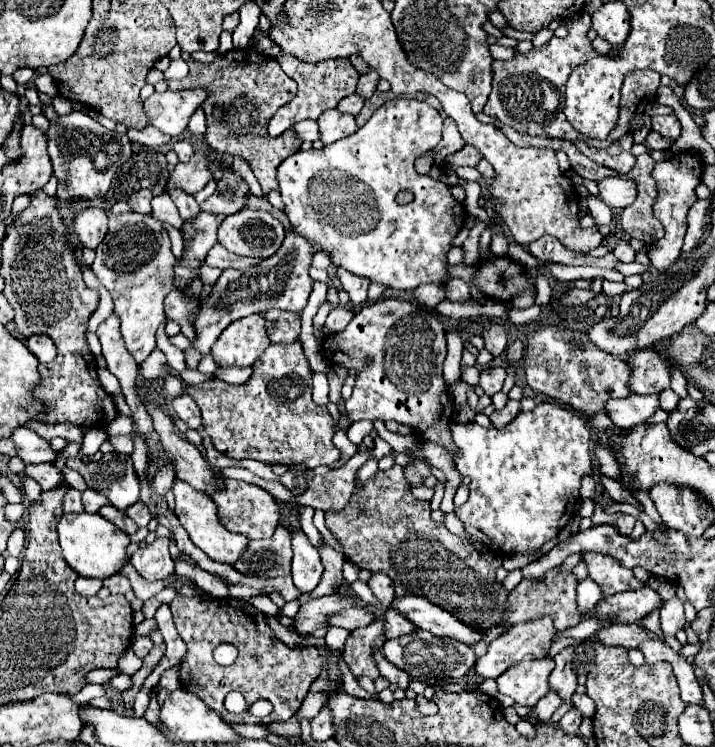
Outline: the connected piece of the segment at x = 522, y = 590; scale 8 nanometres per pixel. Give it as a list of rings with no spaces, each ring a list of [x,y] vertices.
[[[558,569],[548,571],[548,575],[540,583],[532,583],[532,579],[522,579],[520,585],[514,591],[508,593],[508,601],[506,601],[506,607],[504,607],[504,623],[516,625],[516,623],[534,621],[534,619],[548,615],[548,617],[554,619],[554,627],[558,631],[576,625],[580,621],[578,607],[574,605],[576,585],[578,585],[578,581],[576,581],[574,573],[560,575]]]

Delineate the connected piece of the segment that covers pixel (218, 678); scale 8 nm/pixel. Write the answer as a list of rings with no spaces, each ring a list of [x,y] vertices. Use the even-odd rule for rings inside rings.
[[[178,593],[170,601],[170,609],[178,635],[184,637],[188,645],[188,651],[178,665],[180,683],[184,683],[182,687],[186,687],[188,693],[198,695],[208,707],[212,707],[216,713],[222,713],[230,723],[242,725],[256,721],[250,711],[238,715],[226,711],[224,697],[230,691],[240,691],[248,705],[256,699],[268,699],[274,703],[274,711],[268,715],[268,723],[288,721],[304,701],[310,683],[322,671],[322,653],[318,647],[288,647],[274,635],[264,613],[248,601],[184,597]],[[220,643],[238,643],[240,655],[230,667],[220,667],[212,659],[212,651]]]

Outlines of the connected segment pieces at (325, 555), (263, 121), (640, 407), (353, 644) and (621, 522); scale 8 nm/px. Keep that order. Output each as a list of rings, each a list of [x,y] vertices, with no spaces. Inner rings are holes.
[[[324,547],[320,549],[320,555],[322,555],[322,563],[324,563],[324,575],[322,575],[322,581],[318,583],[318,587],[308,593],[308,595],[302,595],[298,601],[300,603],[308,603],[310,597],[316,599],[316,597],[322,597],[322,595],[330,595],[332,589],[336,585],[342,585],[344,583],[344,577],[342,577],[342,563],[344,563],[344,555],[334,551],[332,547]]]
[[[252,47],[232,49],[224,55],[220,55],[214,63],[200,63],[200,61],[190,59],[188,65],[190,65],[190,73],[182,81],[168,81],[168,89],[186,91],[186,89],[200,87],[200,89],[208,91],[208,97],[202,103],[202,109],[206,111],[206,117],[208,117],[208,121],[206,121],[208,145],[218,153],[232,153],[232,155],[244,157],[250,163],[258,183],[262,185],[264,195],[268,197],[270,191],[278,189],[278,181],[276,181],[278,165],[286,157],[296,153],[302,143],[292,131],[286,131],[282,137],[276,137],[276,139],[268,137],[268,133],[266,133],[266,125],[268,125],[270,117],[276,113],[276,107],[282,107],[290,99],[294,99],[294,95],[298,91],[296,81],[290,79],[282,71],[282,67],[278,65],[276,59],[262,55],[262,53],[254,51]],[[214,103],[222,103],[226,107],[220,123],[214,123],[210,117]]]
[[[630,395],[626,399],[612,399],[606,403],[606,413],[620,429],[628,429],[638,423],[646,423],[660,407],[658,395]]]
[[[376,619],[374,623],[370,623],[368,627],[360,627],[354,629],[344,645],[344,659],[350,667],[350,671],[360,677],[366,675],[372,681],[380,677],[376,661],[374,661],[374,653],[382,649],[386,637],[384,637],[384,619]]]
[[[620,515],[616,521],[616,527],[618,527],[620,535],[630,535],[634,529],[634,523],[636,523],[636,519],[632,515]]]

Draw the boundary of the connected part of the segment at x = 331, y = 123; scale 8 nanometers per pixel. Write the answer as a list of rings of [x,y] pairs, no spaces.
[[[336,109],[332,111],[324,111],[318,117],[318,127],[320,127],[320,141],[322,143],[334,143],[346,135],[352,135],[356,131],[356,123],[354,123],[354,115],[346,115],[340,113]]]

